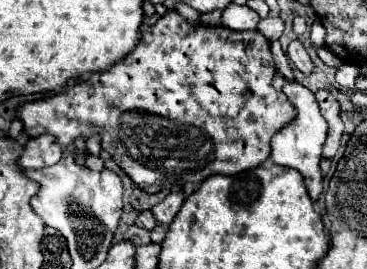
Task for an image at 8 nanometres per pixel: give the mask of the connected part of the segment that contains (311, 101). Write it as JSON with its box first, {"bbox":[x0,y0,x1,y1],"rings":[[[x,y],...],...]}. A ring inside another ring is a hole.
{"bbox":[272,82,326,202],"rings":[[[286,82],[282,92],[294,104],[294,108],[298,110],[298,116],[272,138],[272,160],[278,166],[298,170],[302,174],[302,178],[304,178],[306,188],[308,188],[308,196],[316,202],[320,198],[320,194],[322,194],[320,158],[322,158],[324,140],[326,140],[326,120],[320,114],[320,108],[318,108],[318,102],[316,102],[314,94],[308,88],[304,88],[302,84]]]}

